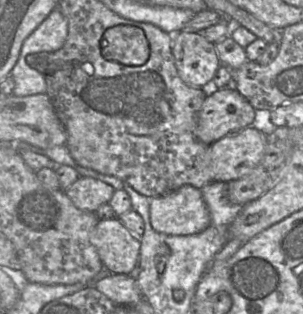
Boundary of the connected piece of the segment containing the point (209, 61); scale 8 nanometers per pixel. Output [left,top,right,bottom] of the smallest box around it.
[174,30,221,88]

